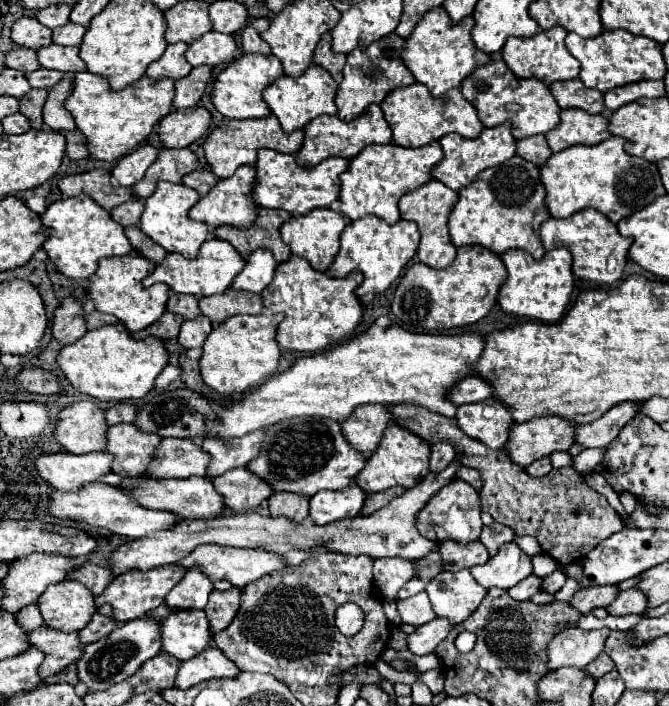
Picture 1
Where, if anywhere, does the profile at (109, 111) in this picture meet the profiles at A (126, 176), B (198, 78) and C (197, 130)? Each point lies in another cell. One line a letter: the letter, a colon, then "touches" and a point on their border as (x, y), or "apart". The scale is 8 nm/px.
A: touches (129, 152)
B: touches (174, 95)
C: touches (162, 117)

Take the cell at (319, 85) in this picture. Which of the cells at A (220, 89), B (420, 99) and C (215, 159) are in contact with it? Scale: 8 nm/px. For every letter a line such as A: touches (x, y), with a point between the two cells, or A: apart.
A: touches (264, 98)
B: apart
C: touches (282, 127)

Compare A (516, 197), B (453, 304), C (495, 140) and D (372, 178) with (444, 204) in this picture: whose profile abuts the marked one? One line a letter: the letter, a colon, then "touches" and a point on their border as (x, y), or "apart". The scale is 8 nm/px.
A: touches (447, 222)
B: touches (441, 268)
C: touches (445, 184)
D: touches (408, 192)

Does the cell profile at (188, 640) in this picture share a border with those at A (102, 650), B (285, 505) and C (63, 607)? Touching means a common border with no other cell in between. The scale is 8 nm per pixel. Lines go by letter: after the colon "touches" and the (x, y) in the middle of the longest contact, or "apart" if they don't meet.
A: touches (161, 635)
B: apart
C: apart

